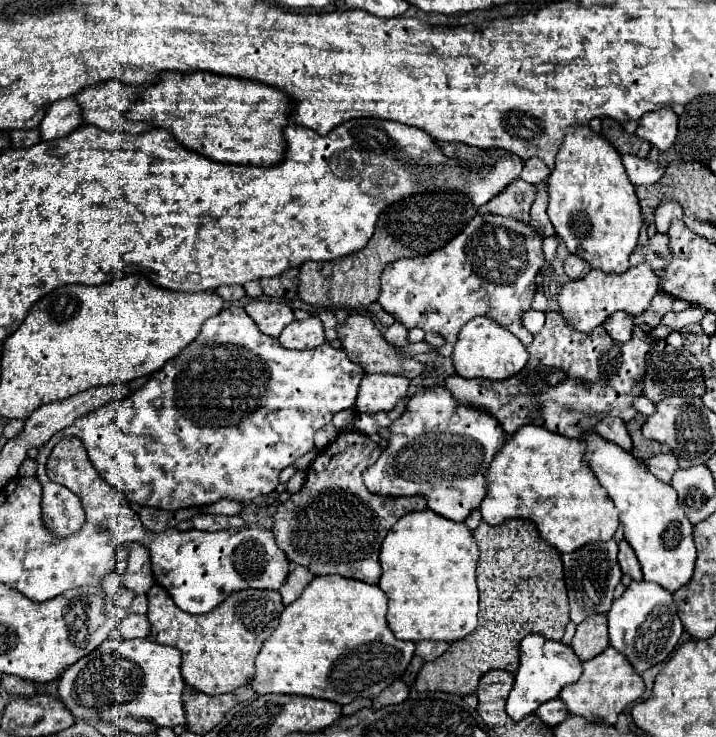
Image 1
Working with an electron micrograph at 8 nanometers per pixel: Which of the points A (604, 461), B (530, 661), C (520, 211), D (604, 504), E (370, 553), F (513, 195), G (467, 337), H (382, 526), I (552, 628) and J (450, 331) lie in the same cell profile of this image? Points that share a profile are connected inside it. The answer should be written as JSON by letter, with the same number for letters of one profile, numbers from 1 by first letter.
{"A":1,"B":2,"C":3,"D":4,"E":5,"F":3,"G":6,"H":5,"I":7,"J":8}

